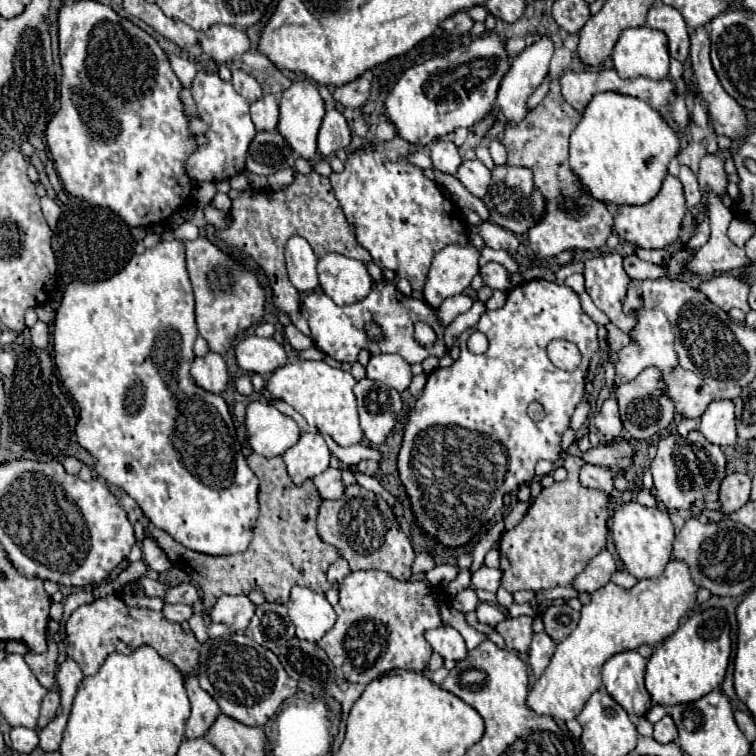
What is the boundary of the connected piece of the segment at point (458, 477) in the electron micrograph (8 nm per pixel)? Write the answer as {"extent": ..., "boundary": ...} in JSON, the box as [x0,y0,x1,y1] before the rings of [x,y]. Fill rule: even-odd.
{"extent":[397,279,599,549],"boundary":[[[531,279],[531,281],[525,281],[523,285],[517,285],[513,287],[509,293],[507,293],[507,303],[505,307],[501,307],[499,311],[485,311],[479,319],[479,323],[471,329],[467,329],[465,333],[459,335],[459,349],[461,349],[461,357],[449,367],[449,369],[435,369],[433,373],[427,375],[427,383],[425,383],[425,389],[421,393],[421,397],[417,399],[415,407],[411,409],[409,413],[409,421],[405,425],[405,433],[403,433],[403,443],[401,443],[401,449],[399,449],[399,457],[397,457],[397,471],[399,471],[399,479],[405,487],[405,493],[409,497],[409,505],[411,505],[411,511],[417,519],[417,525],[419,529],[427,535],[427,537],[433,537],[437,539],[439,543],[443,543],[447,549],[459,549],[459,547],[467,547],[469,543],[477,541],[479,535],[485,531],[485,527],[489,525],[489,521],[495,517],[495,513],[503,507],[503,497],[507,493],[511,493],[513,489],[517,489],[519,485],[527,485],[533,481],[535,477],[535,465],[537,461],[545,459],[545,461],[551,461],[551,463],[557,463],[561,459],[561,437],[563,433],[569,429],[569,421],[571,421],[571,415],[577,407],[577,403],[581,401],[583,397],[583,389],[585,389],[585,375],[587,375],[587,367],[589,367],[589,359],[591,355],[599,349],[599,339],[597,339],[597,325],[583,313],[581,309],[581,303],[579,303],[579,297],[575,291],[571,291],[569,287],[565,285],[555,285],[551,281],[545,281],[545,279]],[[473,331],[481,331],[483,335],[487,335],[489,339],[489,349],[483,353],[483,355],[473,355],[469,349],[467,349],[467,339]],[[553,339],[567,339],[571,343],[575,343],[583,355],[581,359],[581,365],[575,369],[575,371],[561,371],[557,369],[549,357],[547,357],[547,345],[553,341]],[[529,403],[541,403],[543,409],[545,409],[545,417],[535,423],[531,421],[531,417],[527,415],[527,407]]]}

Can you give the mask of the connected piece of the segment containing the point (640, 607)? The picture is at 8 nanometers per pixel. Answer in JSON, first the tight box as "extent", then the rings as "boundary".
{"extent":[525,559,699,721],"boundary":[[[671,559],[667,563],[663,575],[659,575],[655,579],[641,579],[631,591],[623,589],[615,583],[607,583],[605,587],[591,593],[591,601],[585,603],[581,609],[581,619],[579,619],[577,629],[565,641],[561,641],[557,645],[557,651],[551,657],[551,663],[547,665],[545,673],[531,687],[527,701],[525,701],[527,707],[531,711],[535,711],[537,715],[547,715],[547,717],[553,717],[555,721],[575,719],[581,713],[587,699],[591,697],[591,693],[595,693],[601,687],[603,663],[619,651],[637,649],[639,645],[651,645],[653,647],[653,645],[661,643],[663,639],[667,639],[679,627],[681,617],[685,617],[689,613],[689,609],[693,609],[697,589],[699,587],[695,587],[695,583],[691,583],[691,575],[687,571],[687,565]]]}

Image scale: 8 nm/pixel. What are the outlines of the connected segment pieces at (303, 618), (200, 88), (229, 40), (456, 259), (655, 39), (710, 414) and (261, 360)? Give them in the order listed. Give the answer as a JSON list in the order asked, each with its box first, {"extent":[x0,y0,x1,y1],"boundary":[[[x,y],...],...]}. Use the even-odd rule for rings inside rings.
[{"extent":[287,587,337,643],"boundary":[[[293,587],[287,609],[291,623],[297,629],[297,637],[309,643],[317,643],[337,619],[325,595],[315,593],[309,587]]]},{"extent":[187,71,255,181],"boundary":[[[199,71],[193,85],[191,95],[197,103],[199,117],[209,123],[209,131],[205,133],[207,145],[199,147],[187,161],[187,173],[195,177],[195,181],[221,181],[229,179],[243,171],[245,167],[245,155],[249,149],[251,139],[255,137],[255,125],[251,121],[249,103],[243,99],[231,83],[225,83],[219,79],[219,75],[203,73]]]},{"extent":[199,24,249,63],"boundary":[[[216,24],[201,35],[199,45],[205,55],[209,55],[217,63],[239,59],[245,51],[249,51],[249,39],[243,29],[231,25]]]},{"extent":[423,245,479,309],"boundary":[[[471,245],[443,247],[443,251],[433,257],[423,287],[425,301],[437,309],[447,297],[463,293],[471,285],[471,279],[479,273],[477,259],[479,251]]]},{"extent":[611,25,669,79],"boundary":[[[645,25],[625,29],[613,49],[611,59],[619,75],[665,79],[669,73],[667,35]]]},{"extent":[699,399,737,447],"boundary":[[[731,399],[713,401],[705,413],[701,415],[699,431],[705,435],[709,443],[721,447],[737,445],[737,429],[735,429],[735,405]]]},{"extent":[235,335,287,375],"boundary":[[[257,335],[243,337],[243,341],[239,341],[239,345],[235,347],[235,355],[241,369],[259,375],[271,373],[287,363],[287,353],[283,345]]]}]

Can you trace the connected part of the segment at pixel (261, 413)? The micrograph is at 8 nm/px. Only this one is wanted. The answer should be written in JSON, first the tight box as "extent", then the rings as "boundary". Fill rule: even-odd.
{"extent":[245,401,299,457],"boundary":[[[263,401],[249,403],[245,425],[251,449],[263,457],[279,457],[299,441],[297,423]]]}

